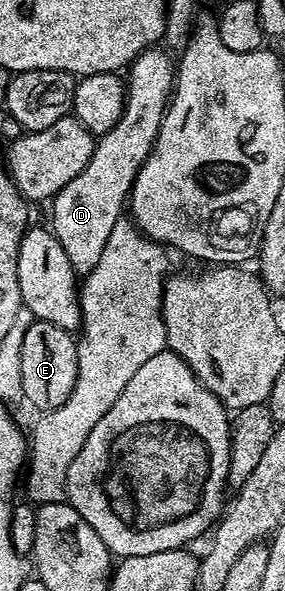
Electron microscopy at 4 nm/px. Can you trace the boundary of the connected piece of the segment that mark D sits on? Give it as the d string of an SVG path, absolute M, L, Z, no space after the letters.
M154 47L143 51L134 60L127 71L129 77L126 76L125 79L127 104L123 107L117 125L113 125L109 133L96 138L89 165L84 171L77 173L77 177L73 177L73 181L69 181L69 185L65 185L65 189L61 189L55 194L54 199L50 200L50 230L57 237L61 249L65 249L65 257L69 257L76 276L85 277L97 265L97 260L105 249L105 241L109 241L109 233L113 233L113 225L117 225L117 221L124 214L125 204L128 202L137 173L153 149L155 138L161 129L163 114L167 112L173 94L175 65L168 55L170 56L166 50Z

